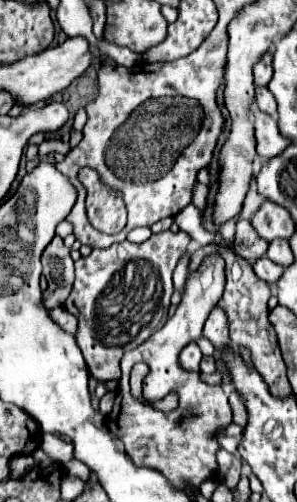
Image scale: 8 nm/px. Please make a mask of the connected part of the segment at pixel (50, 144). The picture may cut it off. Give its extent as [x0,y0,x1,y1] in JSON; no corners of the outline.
[38,139,70,157]

